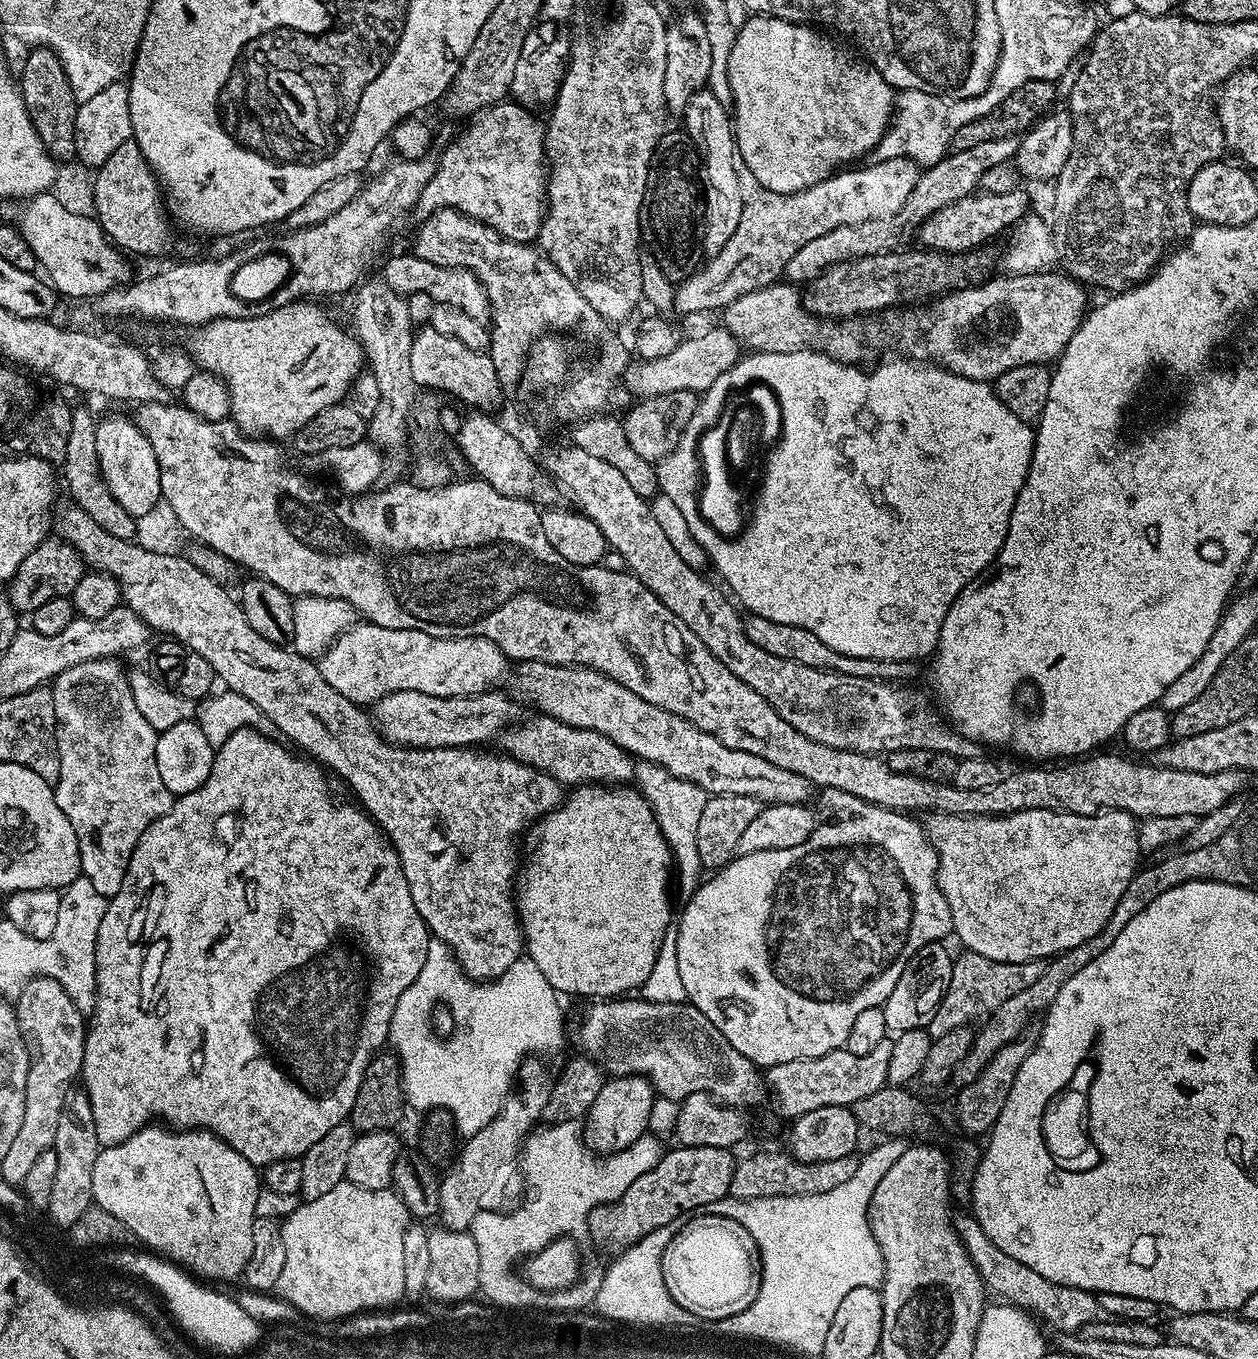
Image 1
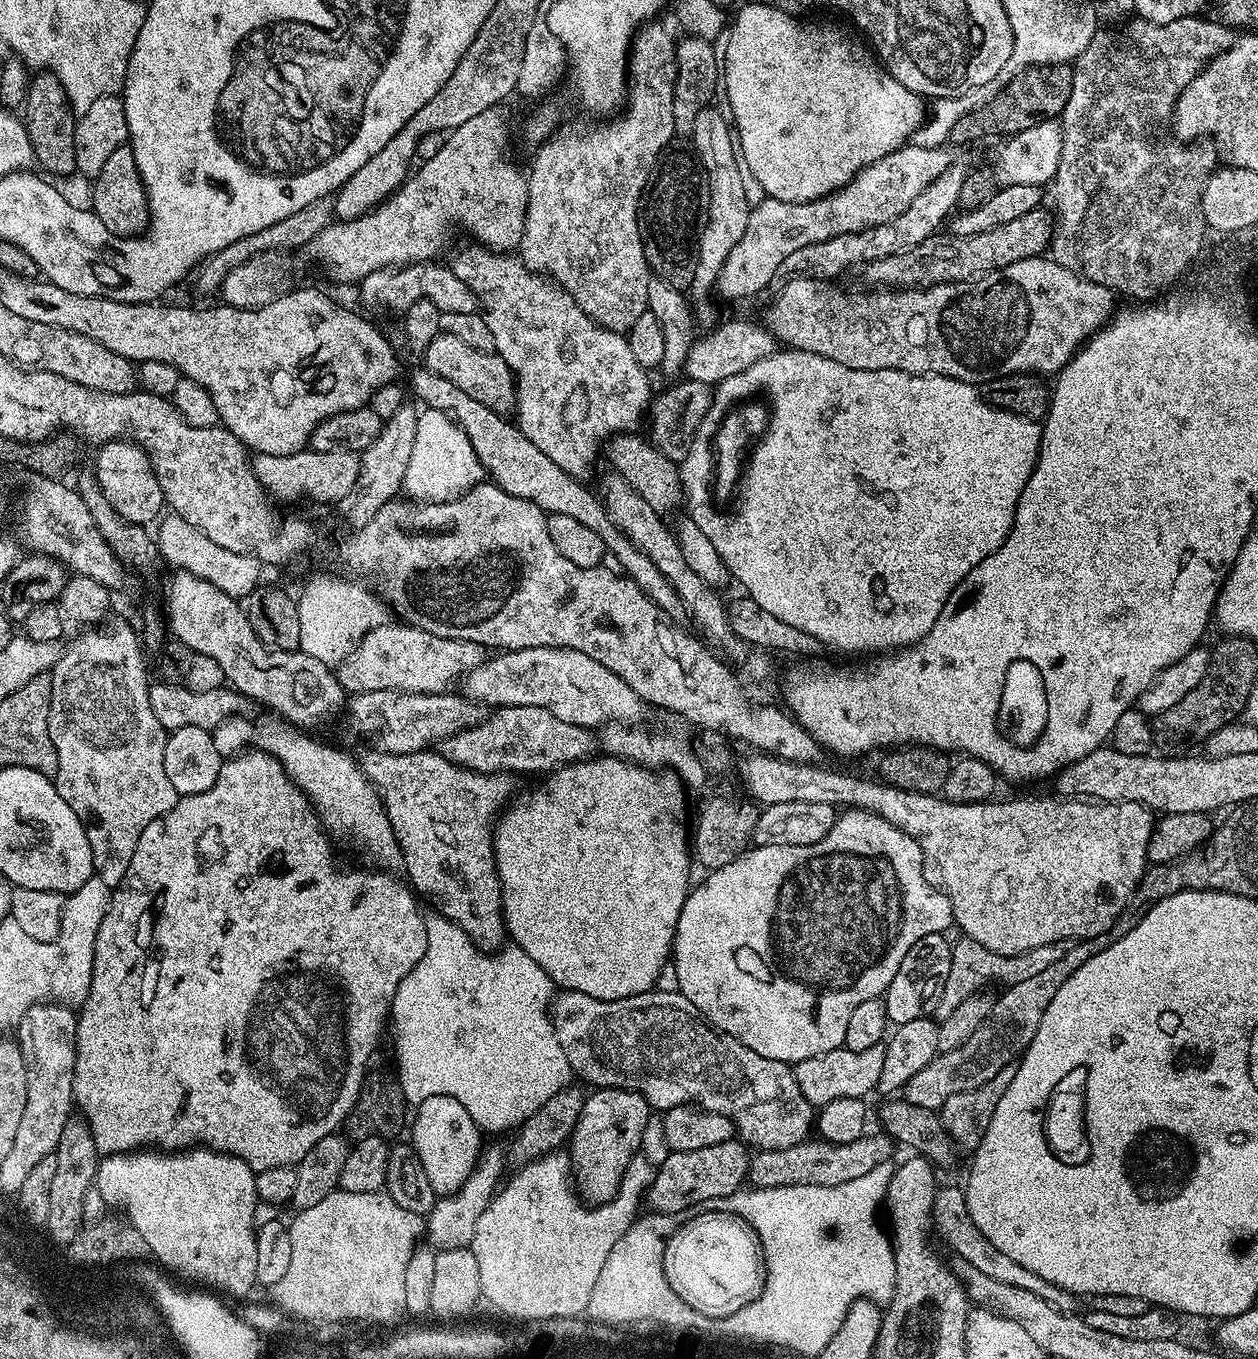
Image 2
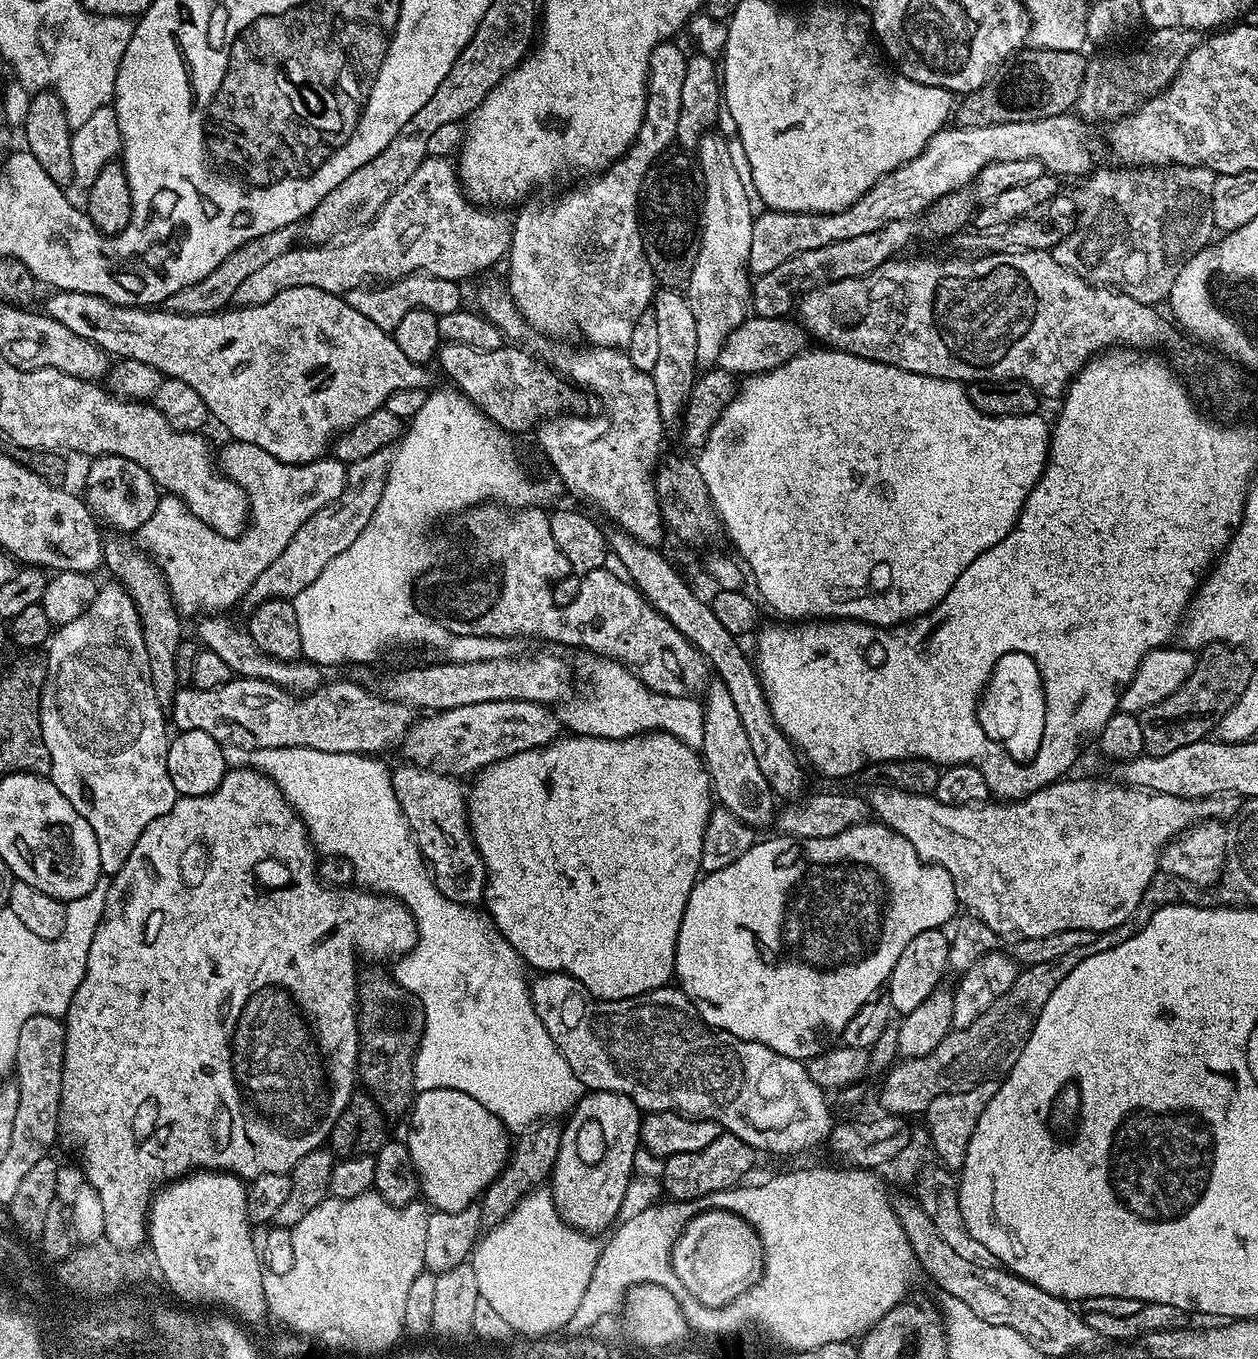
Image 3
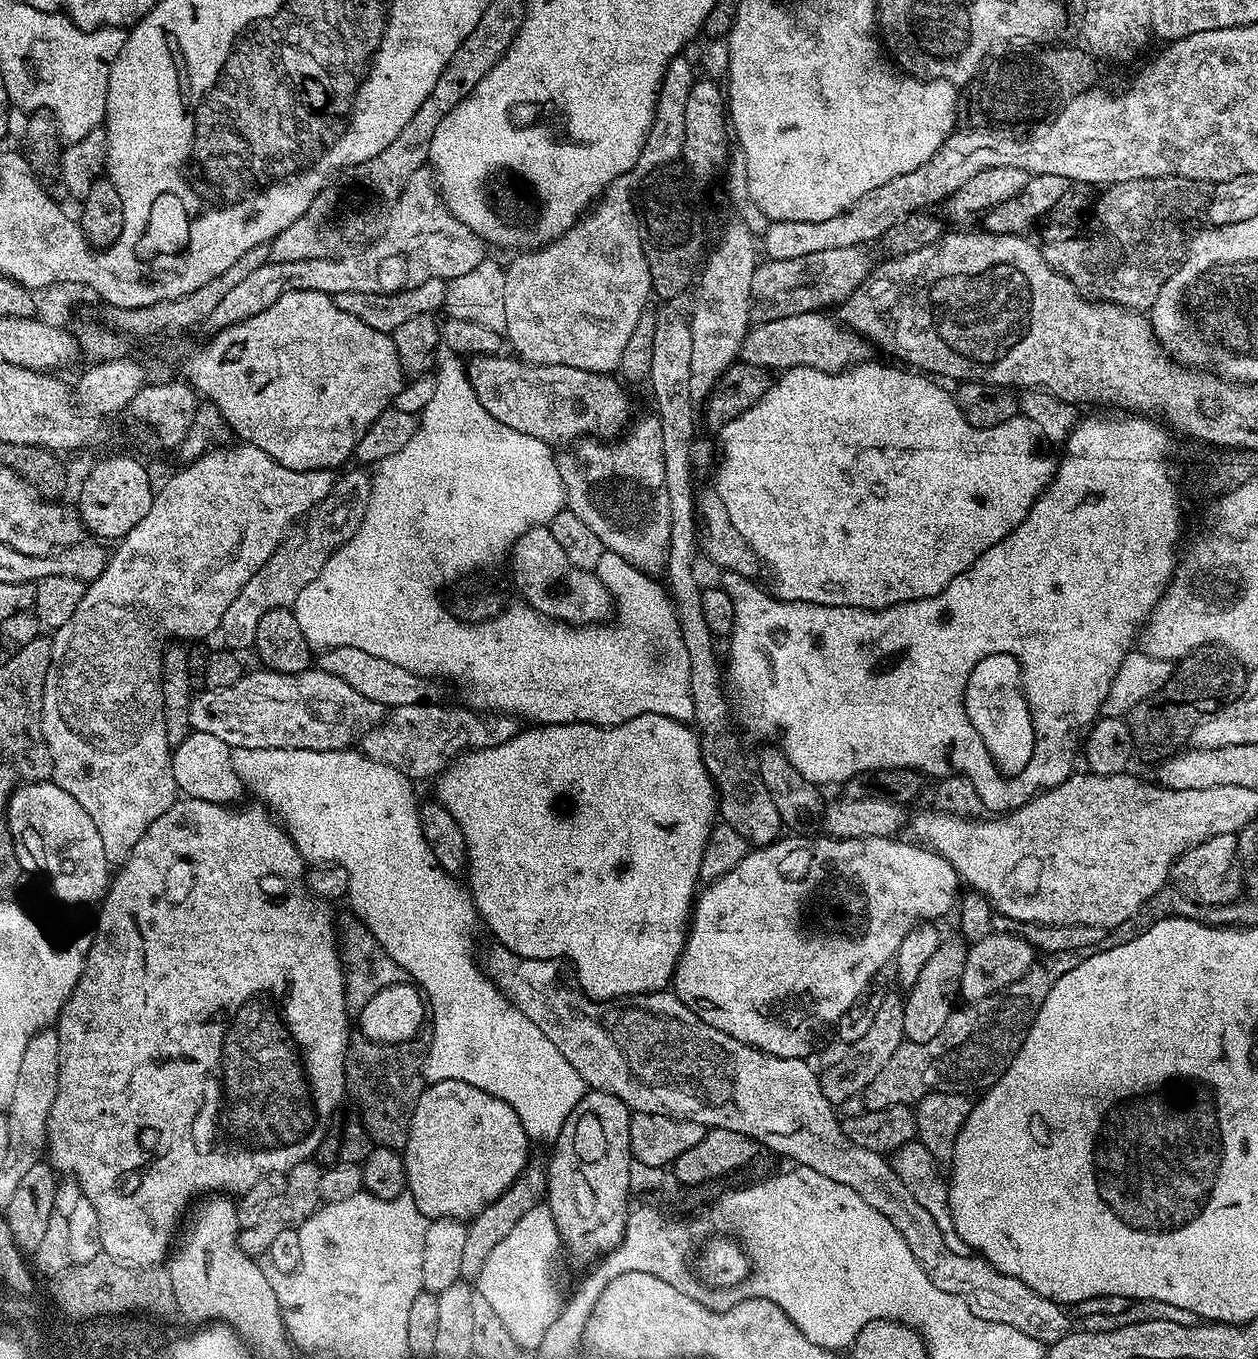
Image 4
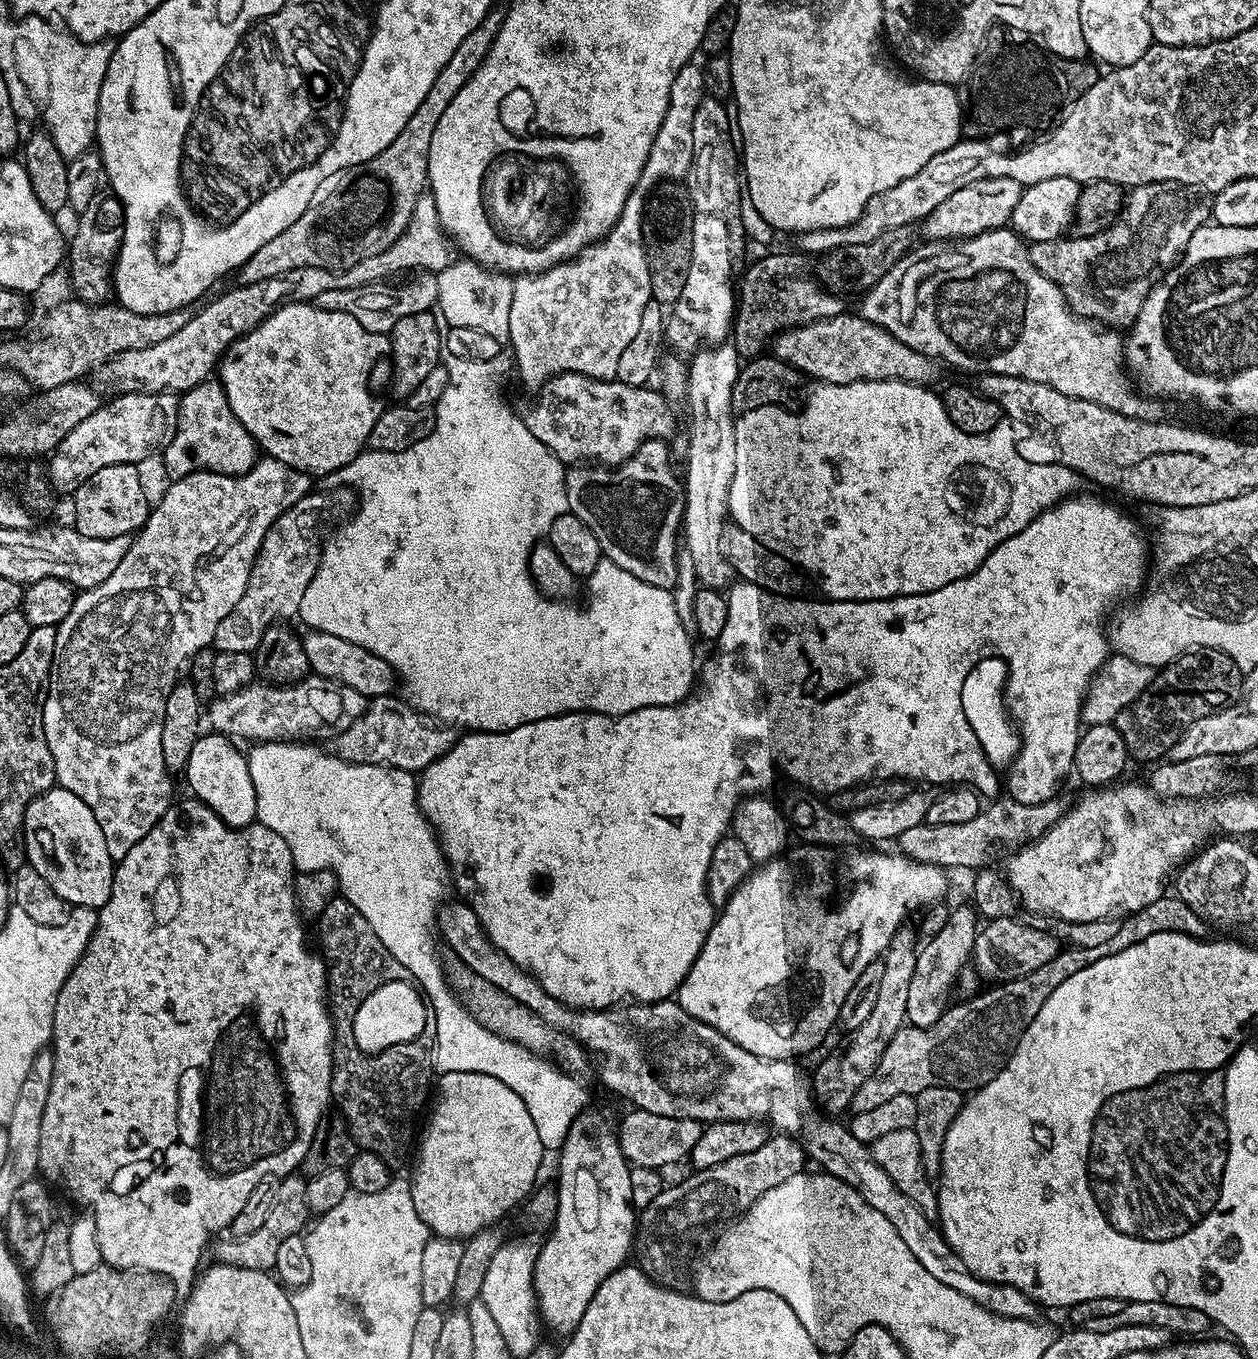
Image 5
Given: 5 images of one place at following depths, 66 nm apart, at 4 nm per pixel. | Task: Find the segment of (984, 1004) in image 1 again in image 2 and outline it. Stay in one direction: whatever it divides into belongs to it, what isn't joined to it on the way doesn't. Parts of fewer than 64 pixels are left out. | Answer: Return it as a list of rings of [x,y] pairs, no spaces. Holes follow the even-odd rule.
[[[962,936],[959,939],[958,942],[956,940],[952,944],[948,977],[934,1004],[934,1014],[939,1021],[948,1018],[967,996],[975,995],[981,989],[979,987],[982,984],[996,980],[1002,986],[1011,986],[1018,982],[1024,982],[1028,978],[1034,978],[1052,963],[1058,962],[1063,955],[1068,954],[1075,944],[1075,941],[1071,939],[1062,939],[1035,947],[1033,950],[1023,951],[1022,954],[1006,956],[986,949],[986,946],[982,946],[981,943],[970,937]]]

